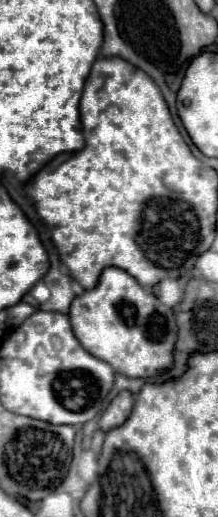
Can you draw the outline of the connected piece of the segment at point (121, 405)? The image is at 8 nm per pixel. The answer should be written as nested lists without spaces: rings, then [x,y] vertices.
[[[120,391],[108,405],[108,409],[102,413],[100,417],[100,429],[102,431],[108,431],[112,427],[118,427],[122,425],[130,411],[132,411],[132,405],[134,405],[134,393],[130,391]]]

